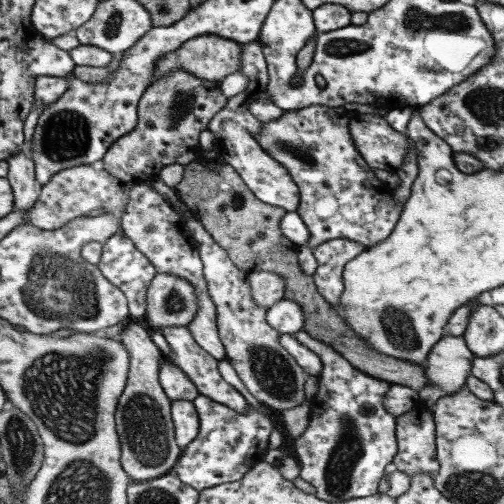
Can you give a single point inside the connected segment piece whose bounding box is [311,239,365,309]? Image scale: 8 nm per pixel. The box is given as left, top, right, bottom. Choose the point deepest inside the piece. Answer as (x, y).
(331, 255)

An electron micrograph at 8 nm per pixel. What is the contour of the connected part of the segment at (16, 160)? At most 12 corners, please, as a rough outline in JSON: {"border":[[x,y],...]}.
{"border":[[21,151],[6,158],[13,211],[38,197],[34,162]]}

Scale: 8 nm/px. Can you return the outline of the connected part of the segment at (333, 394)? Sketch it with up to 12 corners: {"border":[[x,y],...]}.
{"border":[[331,345],[308,425],[299,477],[326,502],[378,494],[397,451],[389,383]]}

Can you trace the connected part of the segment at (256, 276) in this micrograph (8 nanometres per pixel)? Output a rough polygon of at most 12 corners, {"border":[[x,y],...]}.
{"border":[[246,275],[252,301],[269,308],[282,298],[284,278]]}

